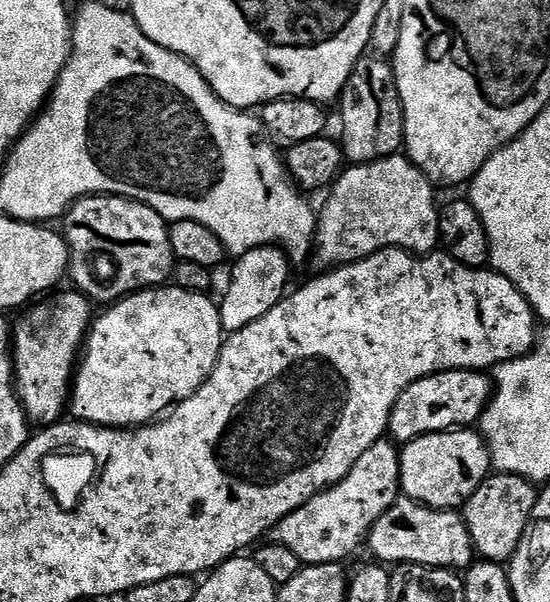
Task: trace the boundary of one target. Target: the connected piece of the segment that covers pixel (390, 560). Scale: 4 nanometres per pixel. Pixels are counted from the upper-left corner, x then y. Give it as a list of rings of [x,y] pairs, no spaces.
[[[401,498],[374,522],[374,526],[368,531],[366,548],[373,552],[377,561],[388,566],[401,564],[421,564],[431,568],[450,568],[453,570],[467,570],[474,563],[474,549],[470,530],[466,526],[463,515],[459,511],[450,508],[428,508],[419,500]]]

